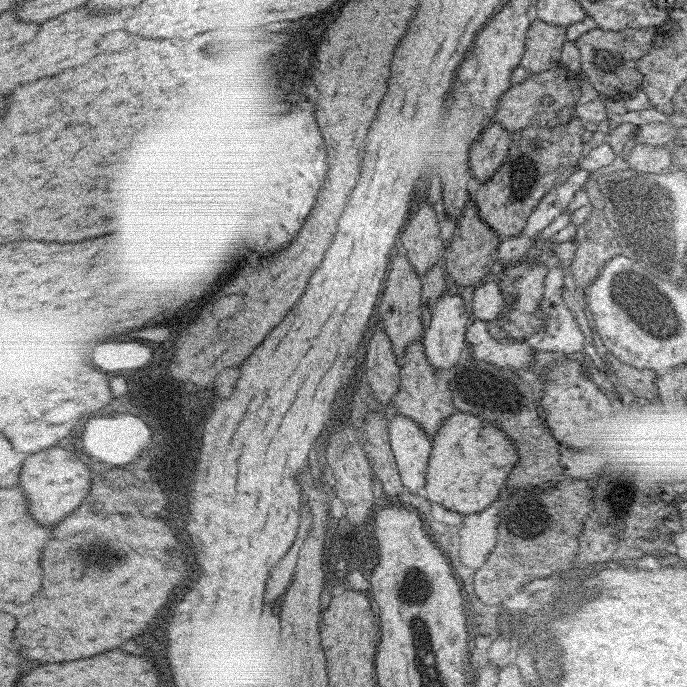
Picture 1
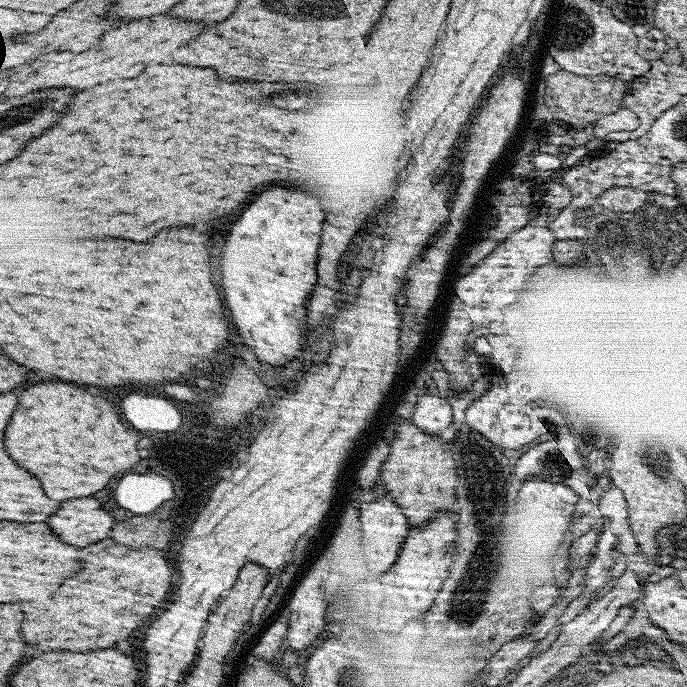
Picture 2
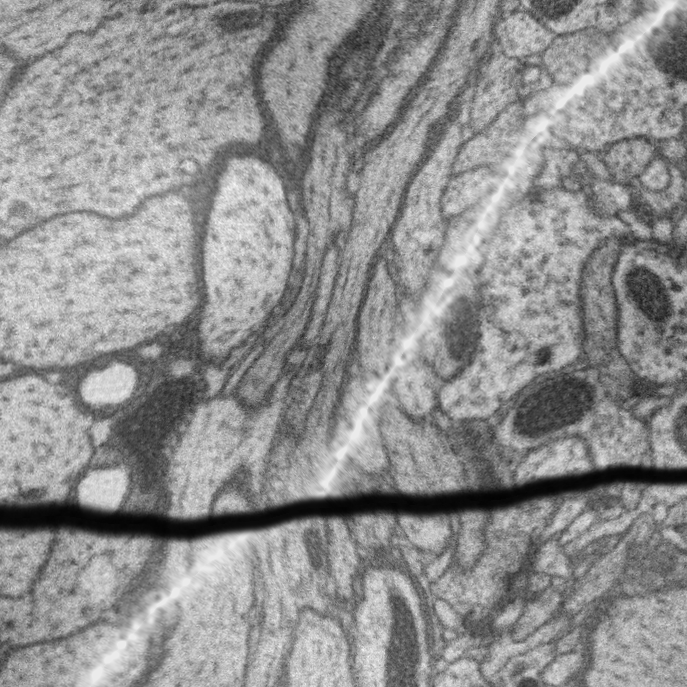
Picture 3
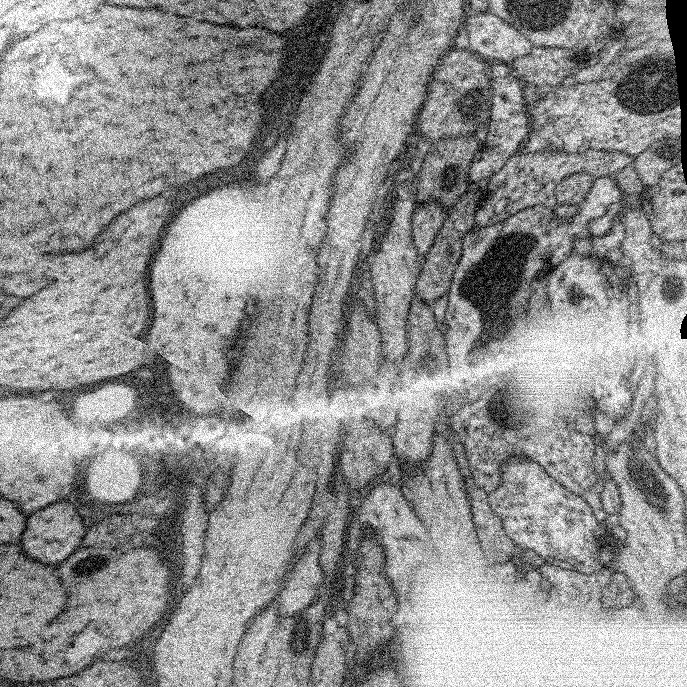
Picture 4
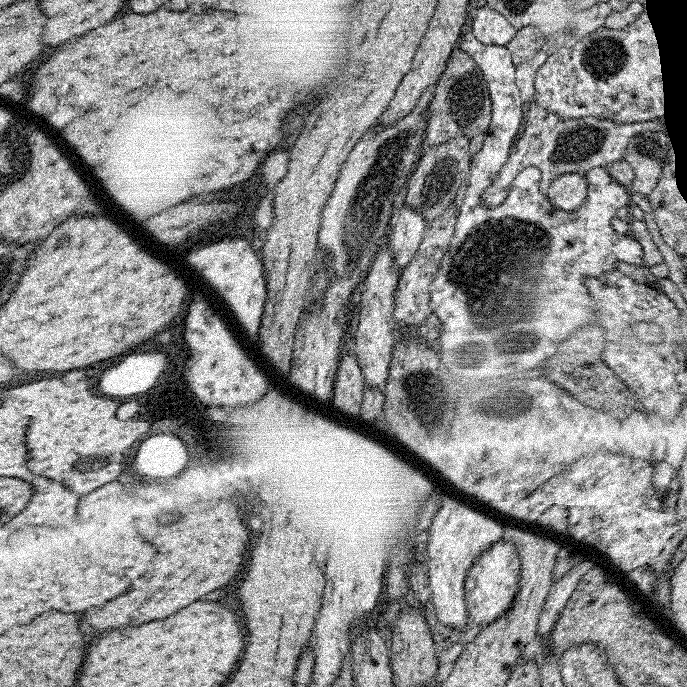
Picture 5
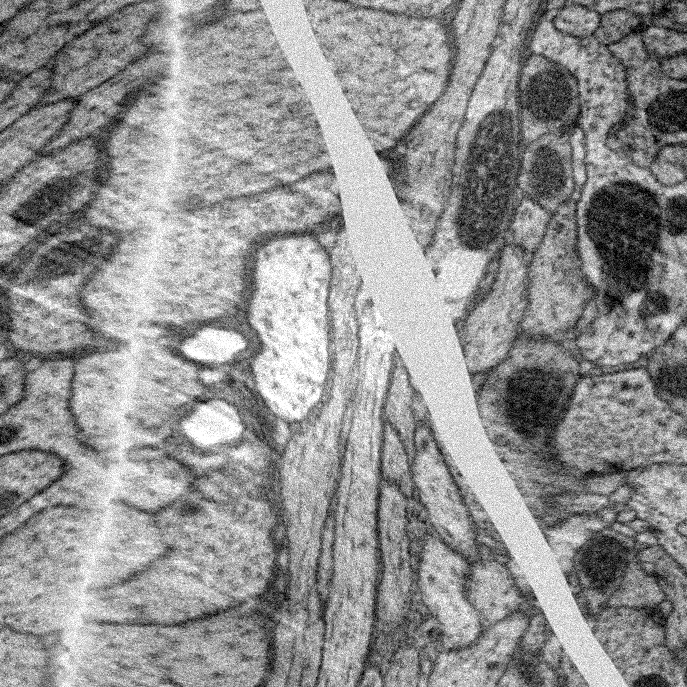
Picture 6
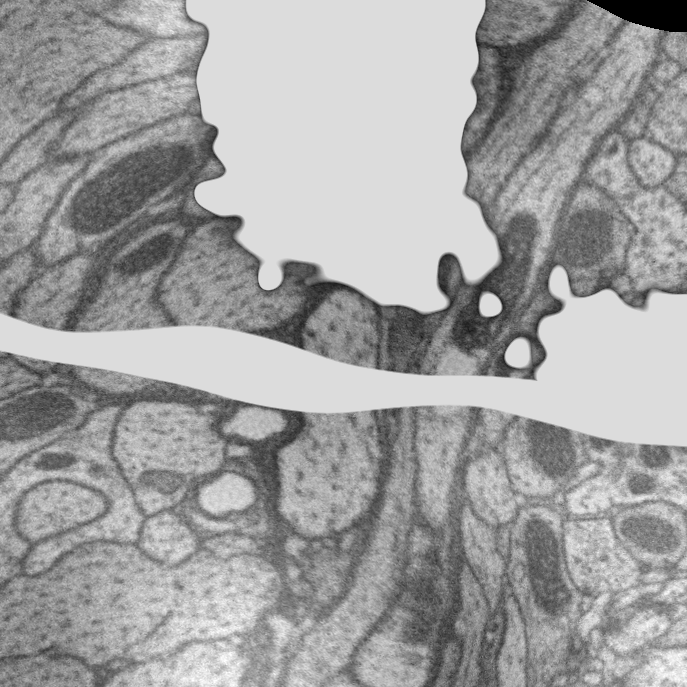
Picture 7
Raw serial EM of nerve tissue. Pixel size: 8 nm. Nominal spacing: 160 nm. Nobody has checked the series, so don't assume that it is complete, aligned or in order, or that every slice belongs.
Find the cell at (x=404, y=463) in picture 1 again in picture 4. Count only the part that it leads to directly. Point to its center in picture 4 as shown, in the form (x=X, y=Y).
(x=387, y=518)

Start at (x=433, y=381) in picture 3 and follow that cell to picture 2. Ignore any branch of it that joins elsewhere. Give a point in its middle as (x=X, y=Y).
(x=434, y=413)

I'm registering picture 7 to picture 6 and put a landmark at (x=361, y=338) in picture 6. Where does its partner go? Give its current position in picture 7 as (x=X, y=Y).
(x=409, y=430)

